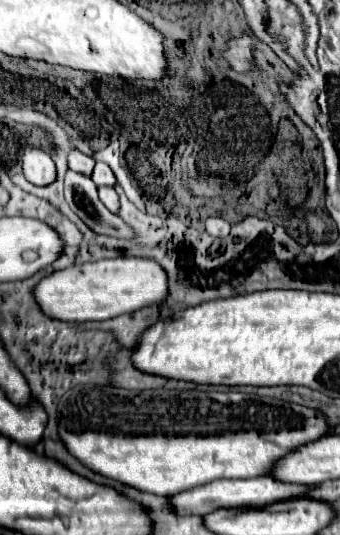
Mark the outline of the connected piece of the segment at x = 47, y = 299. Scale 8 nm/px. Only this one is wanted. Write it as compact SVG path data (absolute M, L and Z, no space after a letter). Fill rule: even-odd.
M117 256L87 264L75 264L45 276L35 288L35 298L41 304L43 312L65 322L109 320L141 310L145 306L161 304L167 296L169 290L165 268L153 258L137 256Z

